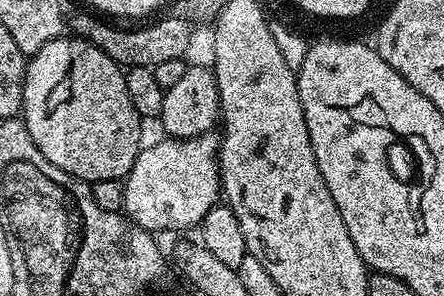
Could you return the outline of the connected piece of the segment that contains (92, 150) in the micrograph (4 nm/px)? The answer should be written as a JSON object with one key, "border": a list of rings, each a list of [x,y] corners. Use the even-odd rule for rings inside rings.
{"border":[[[75,35],[44,43],[27,60],[20,117],[48,163],[87,183],[125,178],[144,145],[144,121],[128,99],[123,66]]]}

